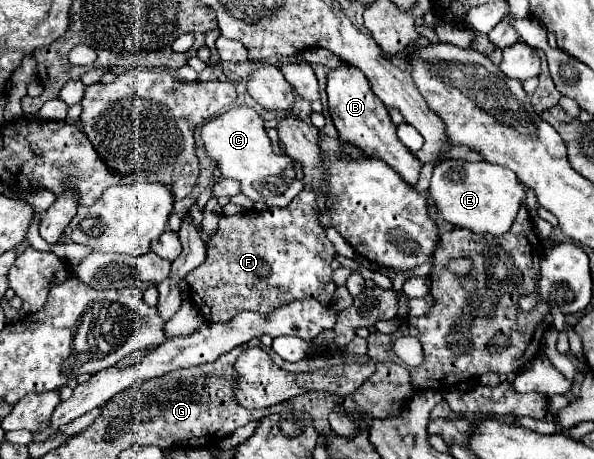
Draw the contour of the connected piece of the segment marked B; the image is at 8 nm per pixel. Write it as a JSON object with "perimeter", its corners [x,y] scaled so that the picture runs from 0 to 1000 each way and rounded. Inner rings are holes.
{"perimeter":[[[577,137],[571,150],[561,150],[551,159],[551,211],[554,211],[554,246],[564,268],[564,281],[571,290],[574,307],[594,307],[604,325],[614,325],[618,338],[648,351],[655,364],[662,364],[689,403],[702,403],[709,355],[699,346],[699,338],[668,303],[652,233],[631,211],[625,198],[625,185],[611,159],[604,159],[594,142]]]}

